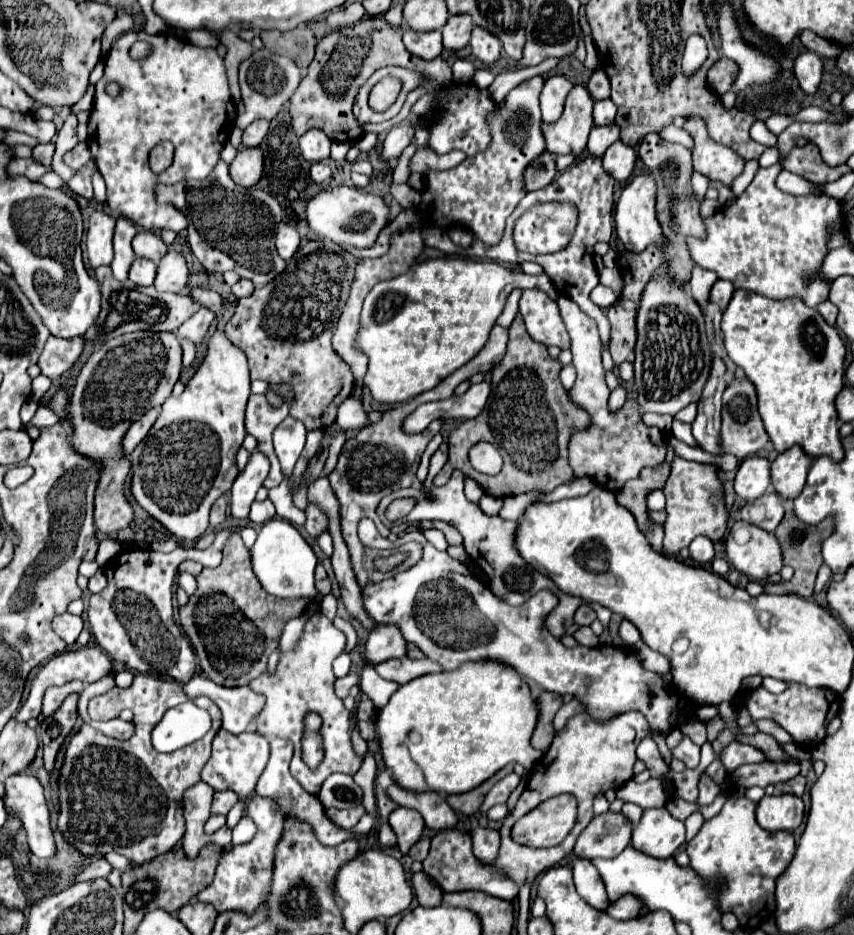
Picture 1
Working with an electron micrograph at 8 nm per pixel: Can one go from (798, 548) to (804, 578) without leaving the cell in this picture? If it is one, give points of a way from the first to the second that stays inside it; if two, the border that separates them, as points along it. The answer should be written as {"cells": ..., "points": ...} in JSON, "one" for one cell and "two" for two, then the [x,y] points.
{"cells":"one","points":[[802,563]]}

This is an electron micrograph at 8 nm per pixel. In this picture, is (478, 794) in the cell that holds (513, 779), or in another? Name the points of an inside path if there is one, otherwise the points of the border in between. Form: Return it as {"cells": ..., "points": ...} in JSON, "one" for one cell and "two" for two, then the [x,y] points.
{"cells":"two","points":[[480,811],[481,805],[483,804],[483,801],[485,800],[487,793],[501,779],[504,779],[507,775],[510,775],[513,772]]}

